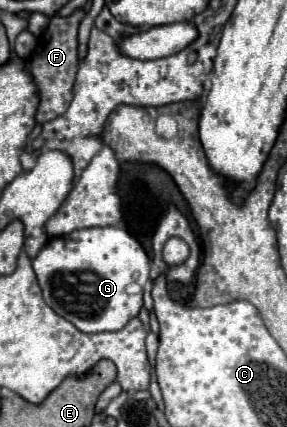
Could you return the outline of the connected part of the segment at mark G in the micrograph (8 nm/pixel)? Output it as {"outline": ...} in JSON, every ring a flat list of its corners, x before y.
{"outline":[[90,227,76,229,66,237,52,237,40,253,32,259,32,267,42,289,42,299,46,305,76,329,84,333,102,333,102,331,120,331,130,319,138,317,142,309,142,291,150,271,150,261,140,243,124,229,118,227]]}

